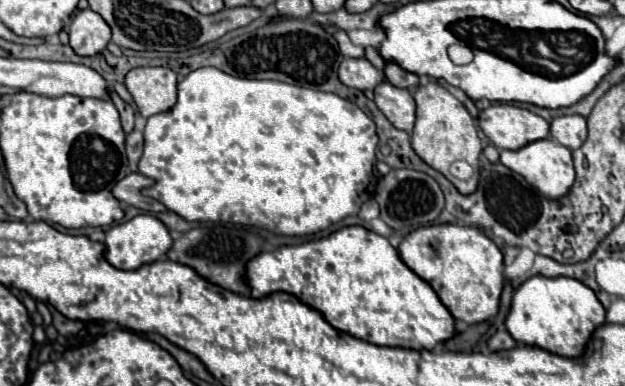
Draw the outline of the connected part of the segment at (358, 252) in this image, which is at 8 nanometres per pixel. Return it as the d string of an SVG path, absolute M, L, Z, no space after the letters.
M363 226L341 228L329 238L299 246L261 252L247 262L245 284L253 298L273 292L293 294L321 312L335 330L377 346L431 350L455 334L453 318L433 288L401 262L385 236Z

